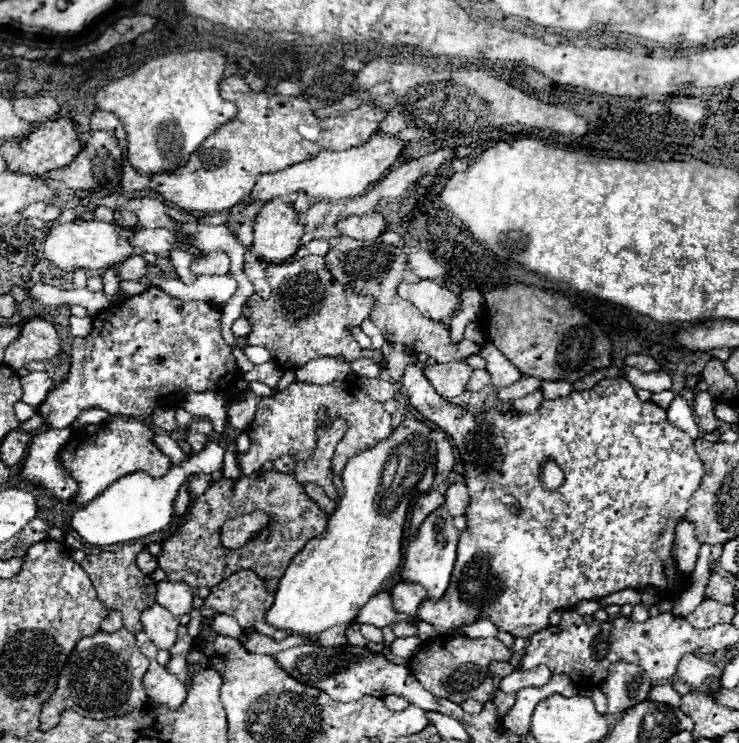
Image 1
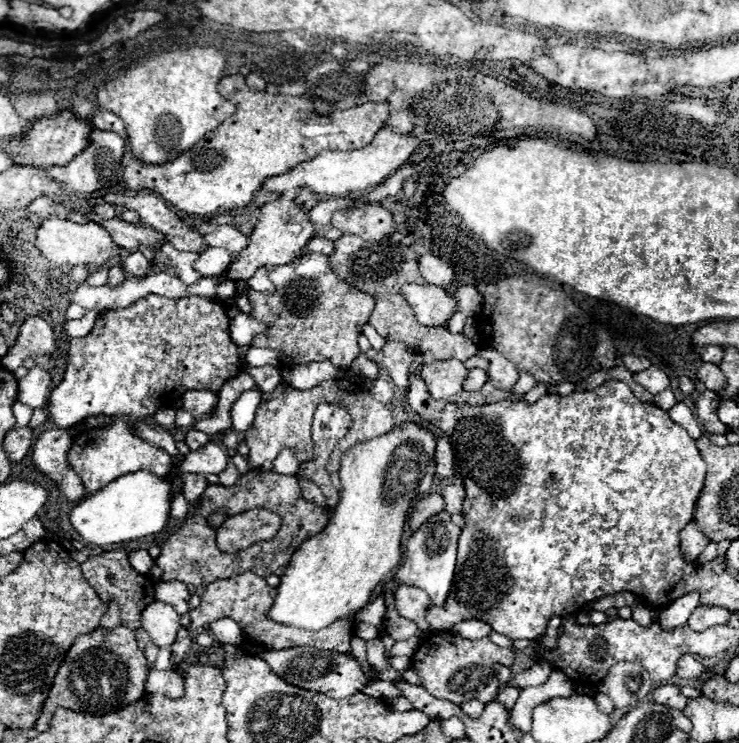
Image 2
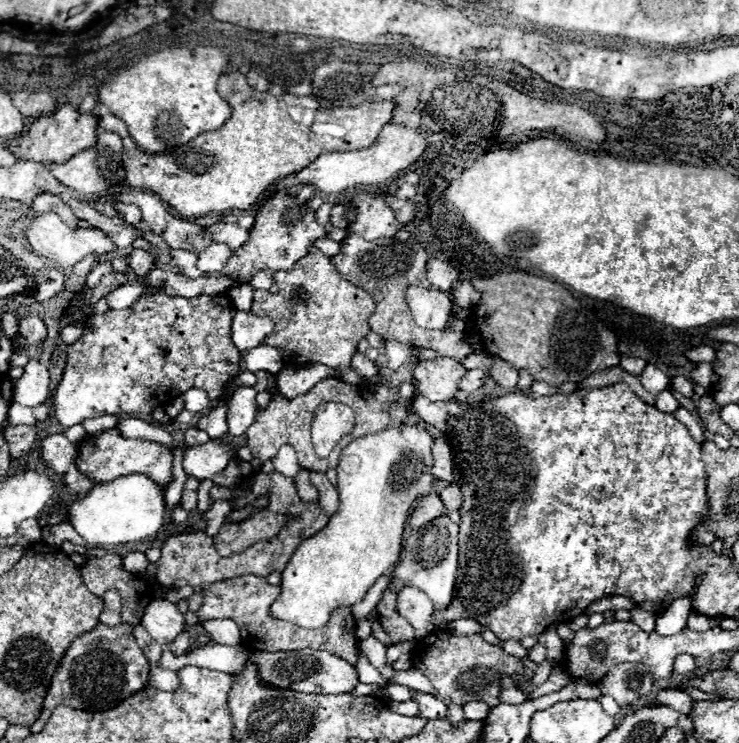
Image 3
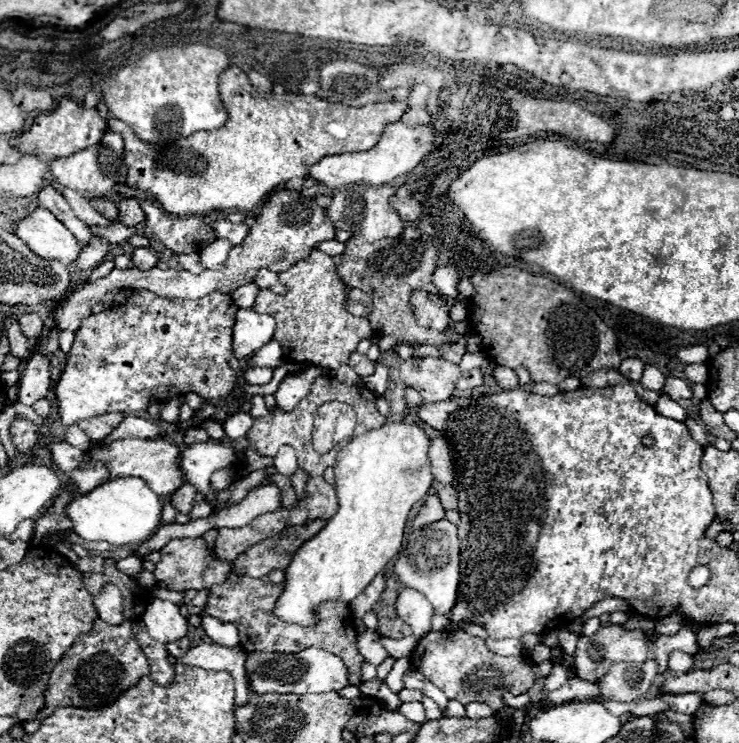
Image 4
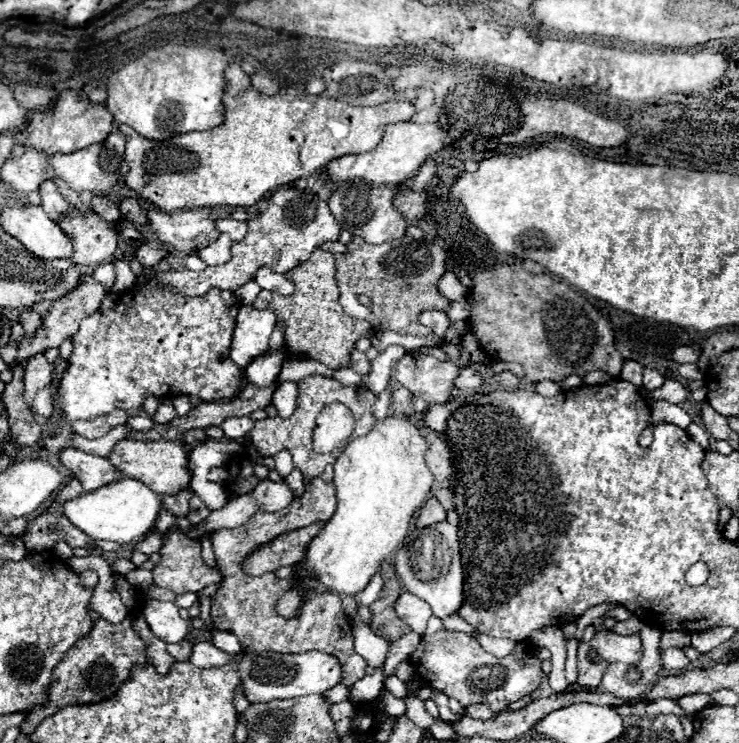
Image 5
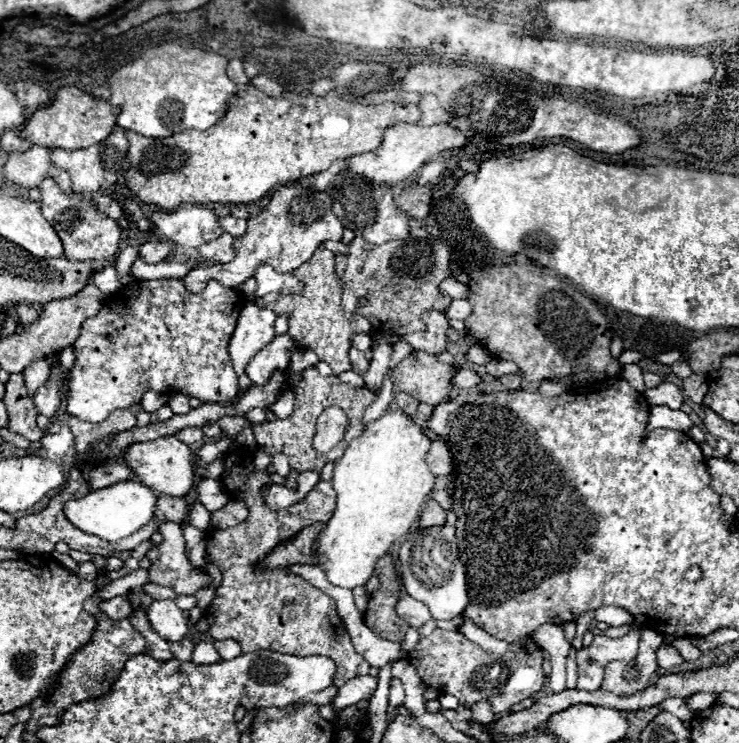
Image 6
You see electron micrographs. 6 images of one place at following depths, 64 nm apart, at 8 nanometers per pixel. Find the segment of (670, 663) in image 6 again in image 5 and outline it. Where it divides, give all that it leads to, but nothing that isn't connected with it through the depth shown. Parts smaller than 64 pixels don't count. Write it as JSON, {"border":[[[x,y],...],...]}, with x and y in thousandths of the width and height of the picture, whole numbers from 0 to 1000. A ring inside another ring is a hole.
{"border":[[[907,872],[907,875],[901,875],[899,880],[896,880],[896,896],[901,899],[901,902],[926,902],[928,896],[934,894],[934,888],[931,888],[931,883],[923,878],[923,875],[917,875],[917,872]]]}

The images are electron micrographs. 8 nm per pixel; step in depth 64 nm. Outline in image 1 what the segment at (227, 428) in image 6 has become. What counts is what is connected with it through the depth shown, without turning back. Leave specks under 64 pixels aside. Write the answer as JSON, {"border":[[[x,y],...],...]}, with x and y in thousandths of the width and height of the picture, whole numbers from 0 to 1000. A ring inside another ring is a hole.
{"border":[[[338,530],[338,538],[330,538],[330,541],[317,541],[309,552],[309,571],[319,579],[336,579],[338,573],[336,571],[327,571],[327,568],[341,568],[344,565],[344,555],[346,555],[346,544],[349,544],[349,536],[344,530]]]}

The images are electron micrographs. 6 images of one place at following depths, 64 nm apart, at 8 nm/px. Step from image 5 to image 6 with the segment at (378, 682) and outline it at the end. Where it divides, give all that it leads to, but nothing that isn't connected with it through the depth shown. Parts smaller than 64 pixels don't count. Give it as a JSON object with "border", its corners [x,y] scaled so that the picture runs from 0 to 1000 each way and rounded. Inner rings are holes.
{"border":[[[476,913],[471,921],[465,921],[455,937],[455,942],[449,945],[449,950],[455,956],[468,953],[468,950],[479,950],[487,942],[501,942],[509,931],[509,921],[512,913]]]}

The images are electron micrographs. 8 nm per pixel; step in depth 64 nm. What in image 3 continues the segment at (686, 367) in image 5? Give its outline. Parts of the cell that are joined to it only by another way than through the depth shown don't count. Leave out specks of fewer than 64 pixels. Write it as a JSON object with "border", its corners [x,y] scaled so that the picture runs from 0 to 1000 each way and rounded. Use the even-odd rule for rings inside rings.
{"border":[[[947,487],[939,498],[936,498],[936,514],[942,514],[942,517],[950,517],[953,522],[961,522],[961,520],[966,520],[969,514],[972,514],[972,503],[966,501],[966,495],[963,495],[963,490],[955,490],[955,487]]]}

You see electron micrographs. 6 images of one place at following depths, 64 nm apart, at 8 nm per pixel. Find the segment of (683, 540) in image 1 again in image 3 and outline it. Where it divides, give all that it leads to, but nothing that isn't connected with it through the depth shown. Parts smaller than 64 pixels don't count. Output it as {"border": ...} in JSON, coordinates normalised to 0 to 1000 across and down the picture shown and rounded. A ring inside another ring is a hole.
{"border":[[[945,708],[939,721],[934,721],[934,729],[945,729],[945,732],[963,732],[969,727],[968,719],[957,708]]]}

